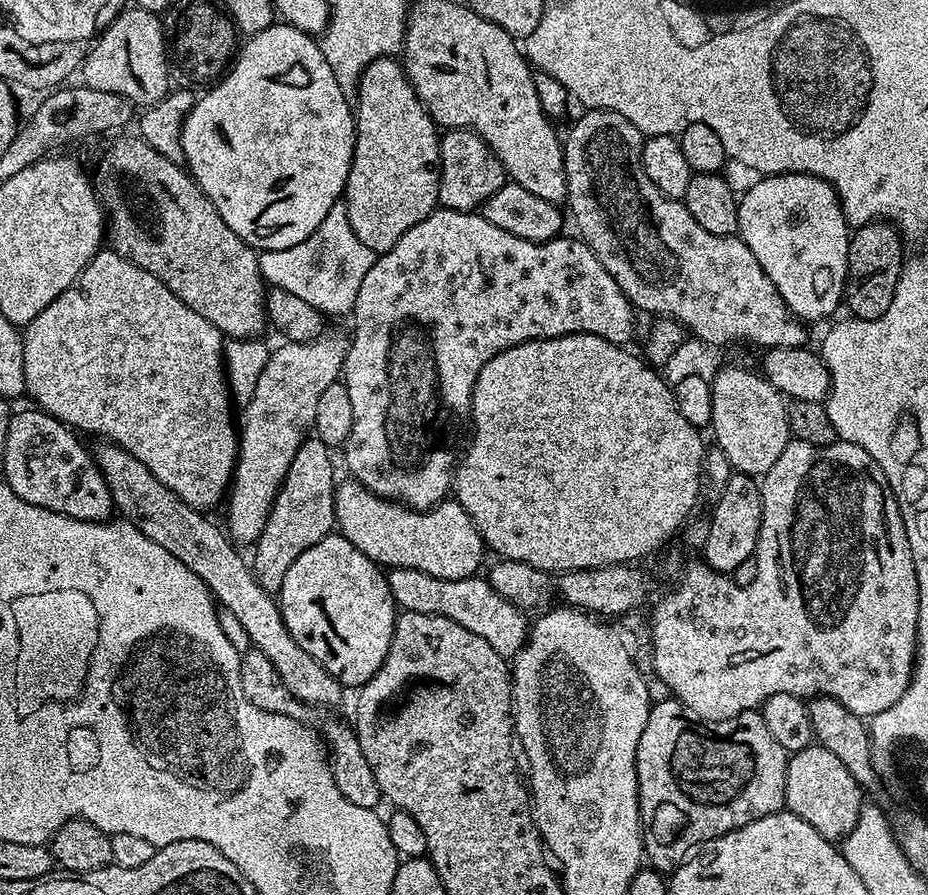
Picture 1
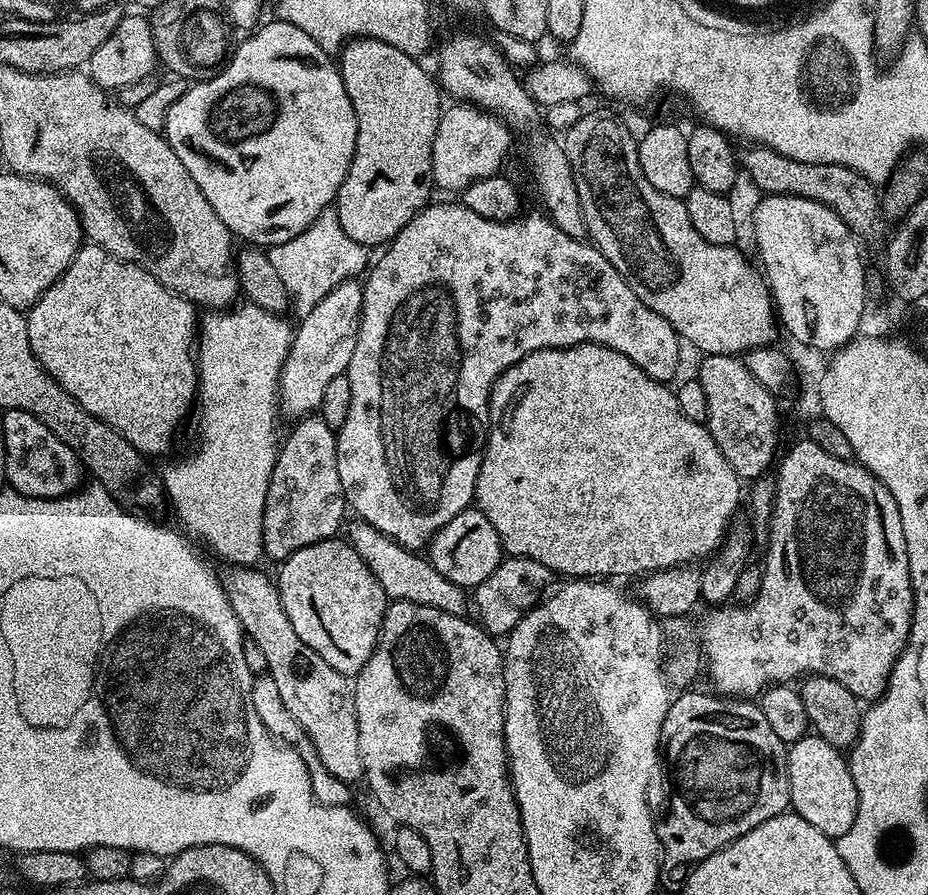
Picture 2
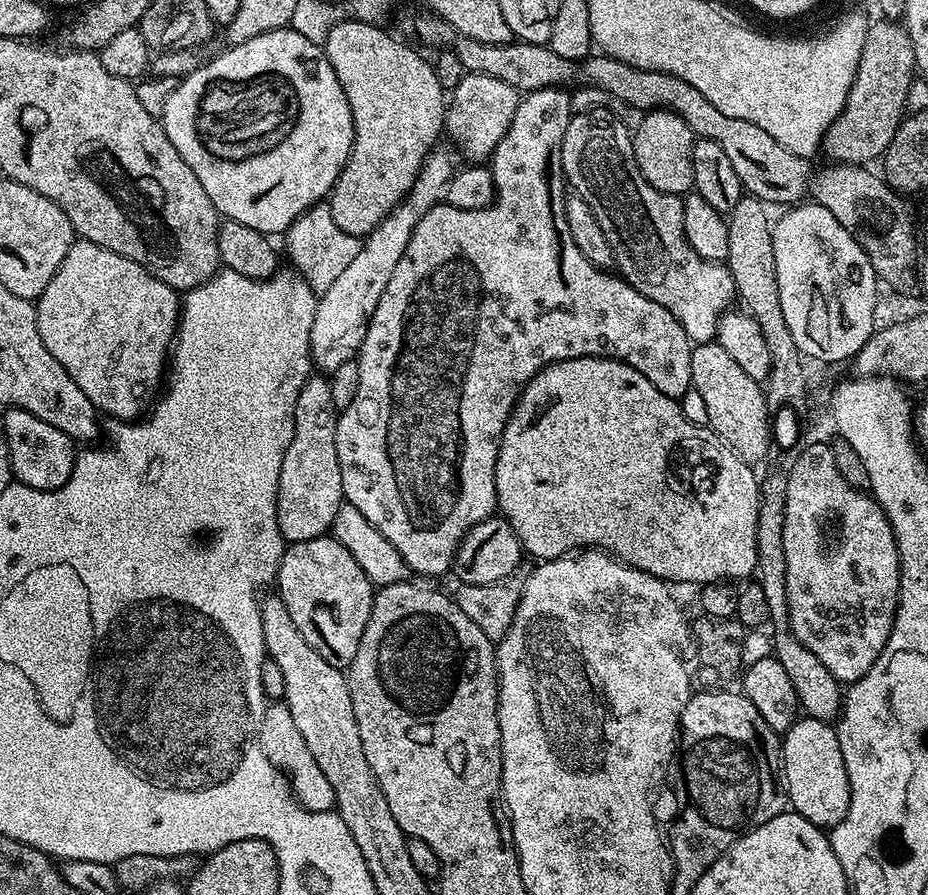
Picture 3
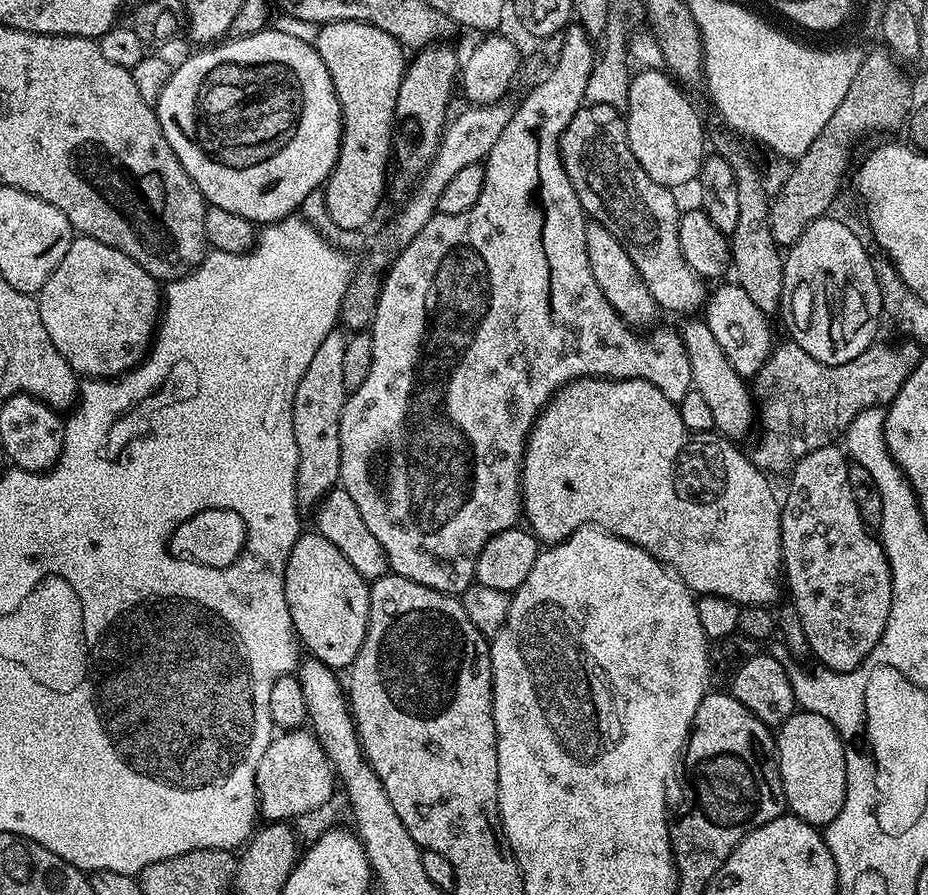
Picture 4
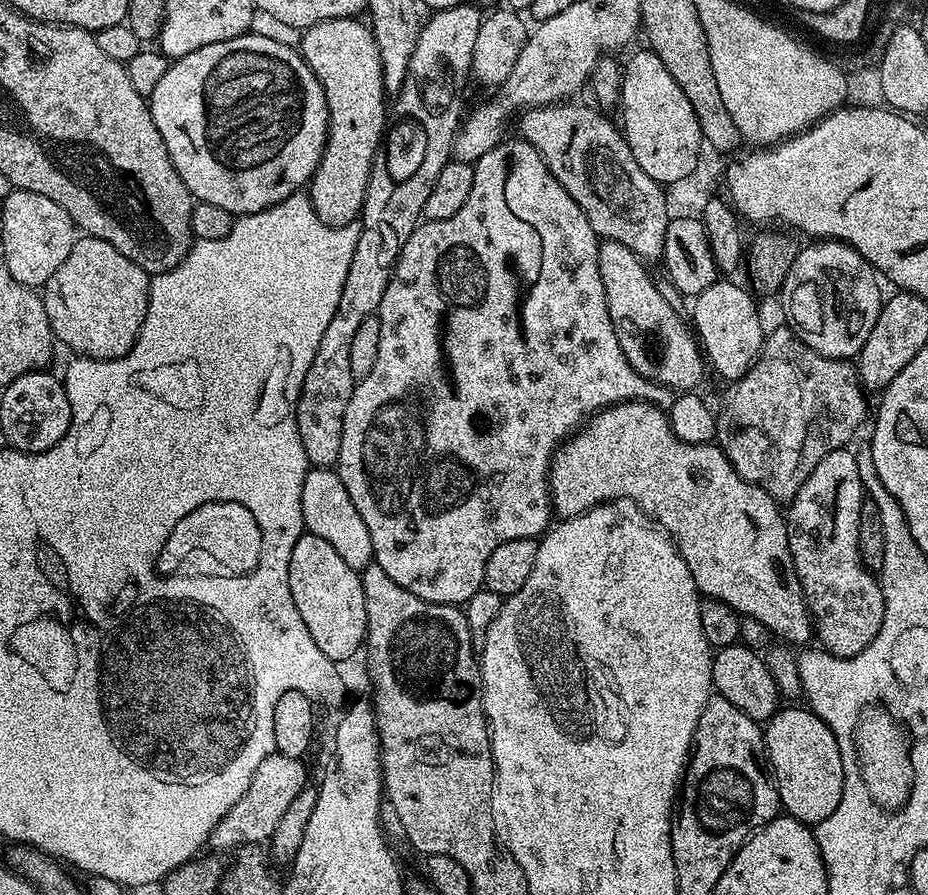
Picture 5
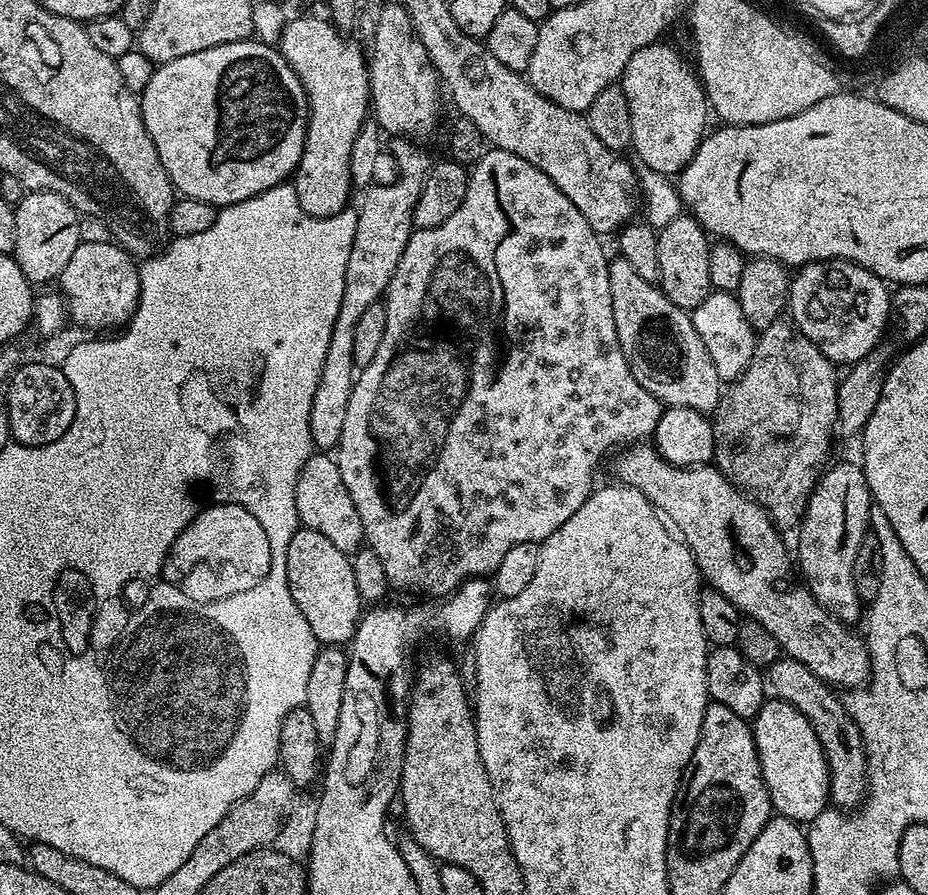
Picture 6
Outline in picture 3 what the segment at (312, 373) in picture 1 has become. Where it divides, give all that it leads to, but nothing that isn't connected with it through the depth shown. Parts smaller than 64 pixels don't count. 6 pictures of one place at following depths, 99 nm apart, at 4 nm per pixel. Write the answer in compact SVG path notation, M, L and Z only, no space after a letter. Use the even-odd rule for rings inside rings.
M433 150L424 159L418 178L414 178L414 186L405 194L400 205L389 214L379 226L363 237L357 256L330 282L326 291L319 293L314 314L314 326L310 326L310 357L313 365L321 373L330 374L342 366L342 362L357 359L362 342L366 338L368 319L378 306L378 298L382 298L382 290L386 290L386 282L398 264L398 258L406 250L406 242L418 224L435 204L444 199L444 191L450 182L458 164L452 161L448 152Z

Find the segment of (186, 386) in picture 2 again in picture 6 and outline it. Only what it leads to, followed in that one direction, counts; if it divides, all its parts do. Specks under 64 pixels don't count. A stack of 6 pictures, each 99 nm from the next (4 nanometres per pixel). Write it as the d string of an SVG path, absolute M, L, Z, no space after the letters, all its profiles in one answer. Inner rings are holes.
M85 239L66 262L58 277L58 288L67 303L71 323L80 328L119 329L127 325L140 305L140 270L128 251L111 239Z

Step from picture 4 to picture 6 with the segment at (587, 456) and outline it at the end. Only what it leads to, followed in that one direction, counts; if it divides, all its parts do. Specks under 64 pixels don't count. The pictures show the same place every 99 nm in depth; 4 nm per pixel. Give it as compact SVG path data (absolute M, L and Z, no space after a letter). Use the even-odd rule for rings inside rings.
M637 442L625 447L615 460L616 472L620 475L617 476L619 483L636 488L657 512L667 517L671 527L682 537L684 545L692 551L692 557L700 567L701 577L706 581L707 587L718 590L718 594L726 594L726 598L730 598L730 602L734 602L734 606L747 619L766 626L766 630L770 630L770 634L778 638L781 653L785 657L796 659L803 666L809 667L818 678L837 689L851 690L869 683L872 660L868 656L865 637L861 633L859 636L852 632L856 630L841 622L837 616L831 616L812 597L812 591L797 579L789 545L787 548L780 537L783 536L781 529L777 528L757 500L738 491L719 468L679 468L664 459L648 442Z

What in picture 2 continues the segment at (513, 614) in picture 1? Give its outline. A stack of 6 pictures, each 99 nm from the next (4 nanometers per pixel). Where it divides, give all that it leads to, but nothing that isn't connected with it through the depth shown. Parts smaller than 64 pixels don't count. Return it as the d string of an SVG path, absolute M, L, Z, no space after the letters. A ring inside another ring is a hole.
M353 519L353 524L347 525L346 539L352 545L354 551L366 562L370 574L378 578L378 586L382 586L389 601L405 600L406 602L418 602L418 606L434 606L434 610L446 610L455 616L465 615L470 600L465 589L459 588L454 582L442 578L438 570L434 570L432 561L427 555L419 551L403 548L386 534L379 532L374 526L370 526L365 520Z

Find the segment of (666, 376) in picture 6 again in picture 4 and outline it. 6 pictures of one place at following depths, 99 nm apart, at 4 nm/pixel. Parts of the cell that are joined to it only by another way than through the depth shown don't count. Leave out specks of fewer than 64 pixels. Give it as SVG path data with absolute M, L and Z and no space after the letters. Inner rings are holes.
M588 222L586 258L590 258L590 274L594 274L594 282L598 282L598 290L602 290L602 294L606 294L606 302L610 302L610 306L614 306L614 310L625 322L636 330L640 330L643 324L655 322L658 306L654 302L646 282L642 282L642 278L638 274L634 262L630 262L630 254L626 254L622 242L618 242L618 238L614 238L614 234L610 234L610 230L606 230L606 226Z

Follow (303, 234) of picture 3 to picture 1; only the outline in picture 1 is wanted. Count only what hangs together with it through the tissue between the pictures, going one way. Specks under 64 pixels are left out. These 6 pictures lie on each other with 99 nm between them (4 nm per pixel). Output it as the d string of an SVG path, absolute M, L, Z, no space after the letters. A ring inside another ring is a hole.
M341 199L334 202L334 206L330 206L330 214L322 218L322 226L318 226L318 230L314 230L310 238L286 250L260 252L259 257L260 276L264 279L265 285L286 290L286 294L295 294L296 297L302 298L302 302L310 302L310 306L323 312L325 317L332 318L332 316L342 315L343 312L351 313L352 307L356 305L358 289L362 287L362 278L366 278L370 266L374 266L377 253L372 252L370 246L362 246L358 234L354 234L354 226L350 226L350 214Z

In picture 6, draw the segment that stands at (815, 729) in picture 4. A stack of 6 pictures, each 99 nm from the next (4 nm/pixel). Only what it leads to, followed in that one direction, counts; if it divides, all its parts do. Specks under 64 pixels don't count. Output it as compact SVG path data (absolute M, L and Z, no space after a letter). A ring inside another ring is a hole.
M775 698L765 699L751 725L773 813L797 822L818 818L829 807L830 797L826 758L814 727L789 702Z

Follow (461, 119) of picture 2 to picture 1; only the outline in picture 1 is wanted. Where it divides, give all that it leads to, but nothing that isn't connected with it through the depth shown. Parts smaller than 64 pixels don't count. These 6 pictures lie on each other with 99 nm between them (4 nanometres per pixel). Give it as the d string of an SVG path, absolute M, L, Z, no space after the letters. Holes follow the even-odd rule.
M466 128L445 131L440 137L439 207L455 212L476 212L506 182L502 162L477 132Z

